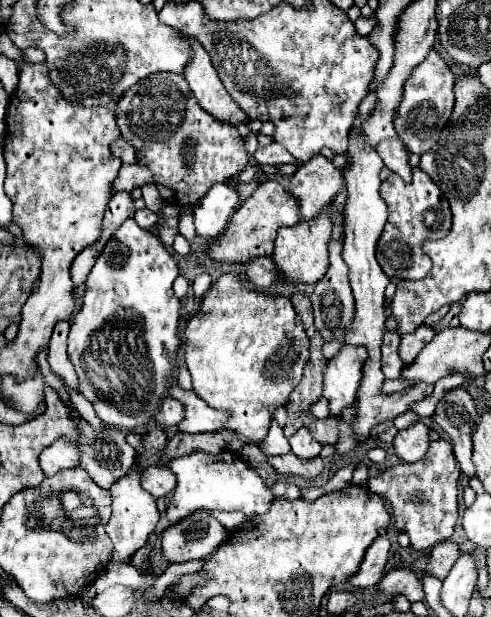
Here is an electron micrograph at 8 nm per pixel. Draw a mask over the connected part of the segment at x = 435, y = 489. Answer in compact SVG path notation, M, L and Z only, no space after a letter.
M436 440L430 442L424 460L382 470L376 478L368 480L368 490L388 502L388 510L394 516L394 526L408 534L410 546L414 550L428 550L450 540L454 532L458 520L458 476L460 468L454 458L452 444L446 440Z

